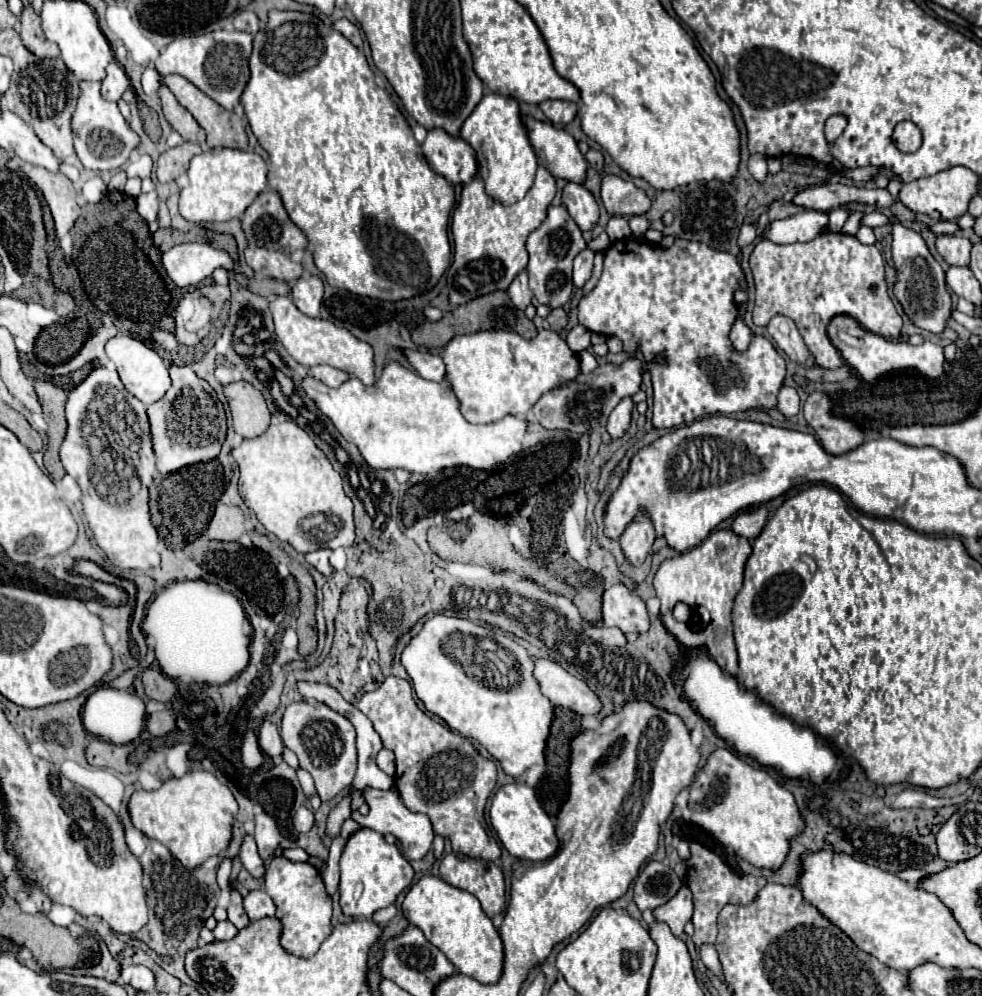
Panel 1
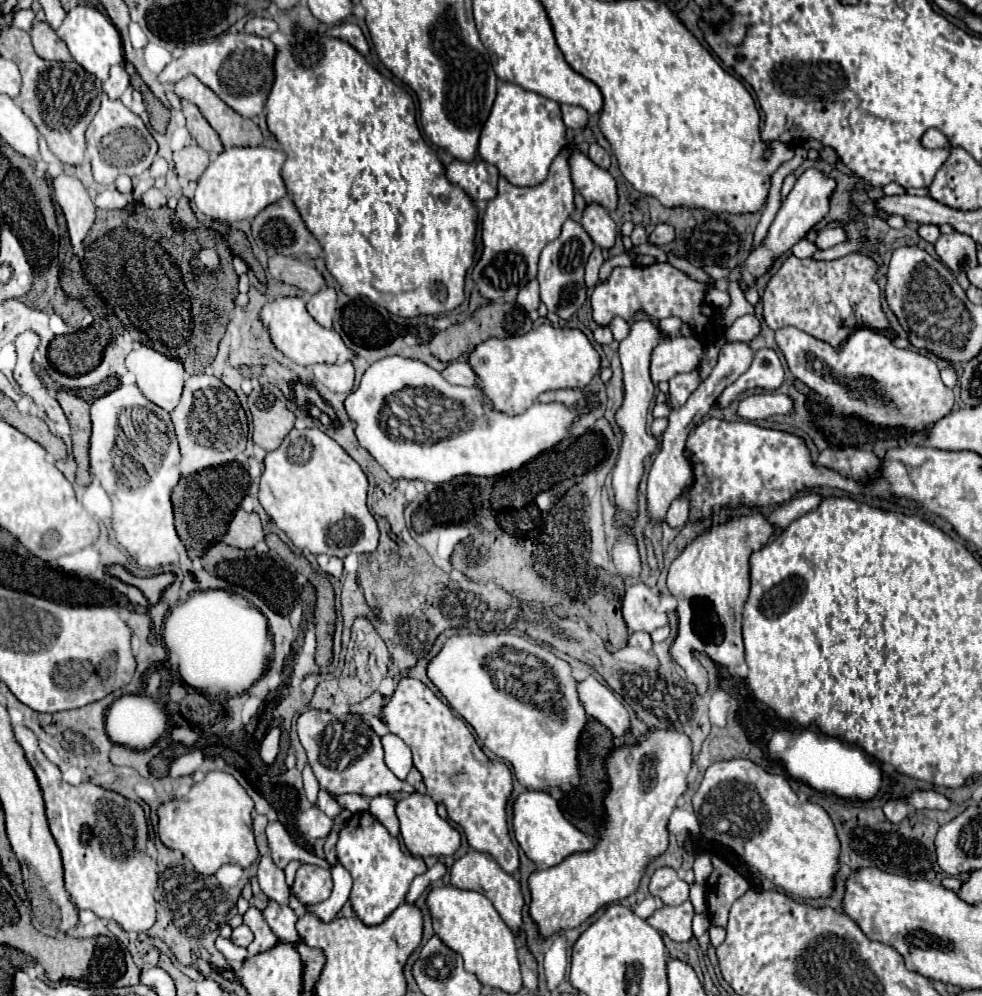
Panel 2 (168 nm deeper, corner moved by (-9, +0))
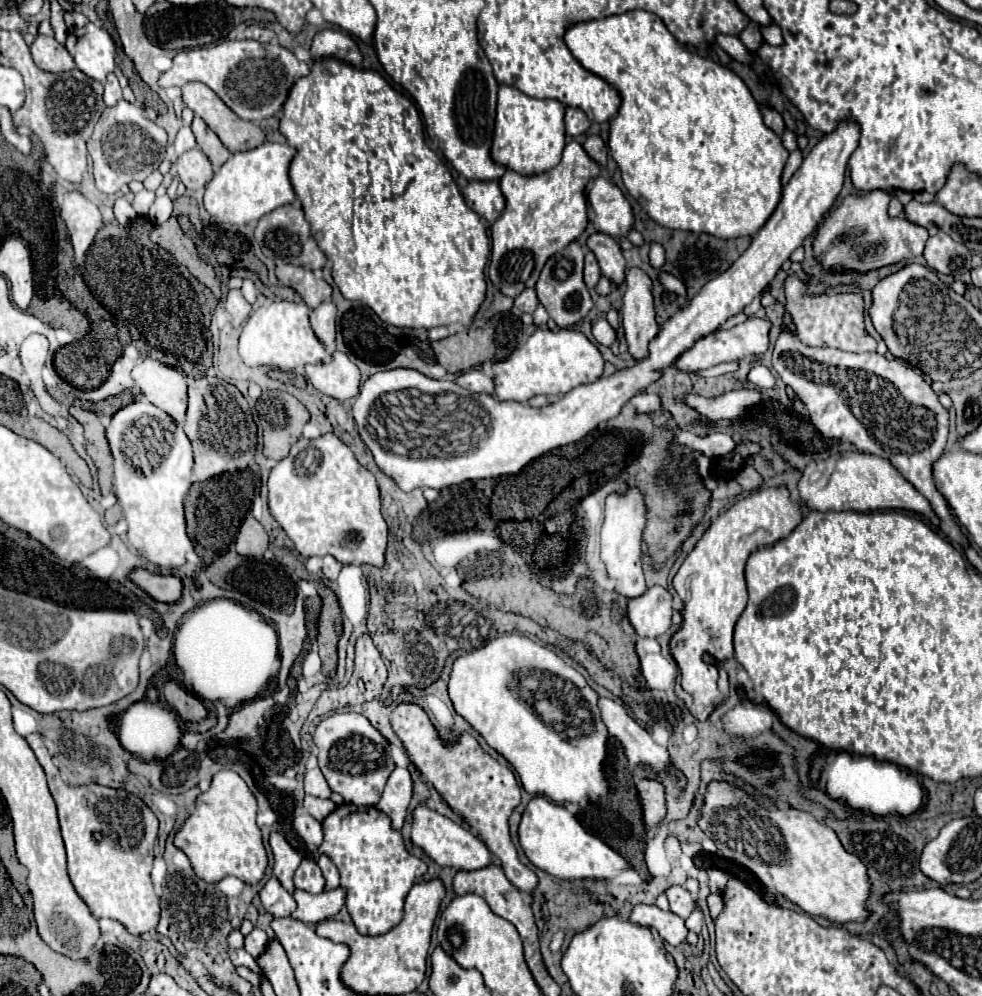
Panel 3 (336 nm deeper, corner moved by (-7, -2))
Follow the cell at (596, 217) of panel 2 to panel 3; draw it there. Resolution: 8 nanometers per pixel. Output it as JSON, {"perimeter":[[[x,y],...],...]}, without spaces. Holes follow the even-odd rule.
{"perimeter":[[[598,232],[598,234],[592,234],[588,238],[588,248],[594,252],[602,274],[612,284],[620,286],[624,282],[624,274],[626,274],[626,260],[622,256],[618,242],[612,236]]]}

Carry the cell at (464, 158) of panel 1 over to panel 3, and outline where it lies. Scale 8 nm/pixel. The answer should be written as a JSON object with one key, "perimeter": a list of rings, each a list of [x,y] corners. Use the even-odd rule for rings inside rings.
{"perimeter":[[[468,182],[468,186],[462,188],[462,194],[466,204],[488,224],[494,224],[506,208],[506,198],[502,196],[498,182]]]}

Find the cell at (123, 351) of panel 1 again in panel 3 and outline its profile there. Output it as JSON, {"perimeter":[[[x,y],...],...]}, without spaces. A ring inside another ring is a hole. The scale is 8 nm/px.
{"perimeter":[[[152,358],[134,366],[132,378],[142,394],[160,410],[170,414],[176,422],[186,418],[186,376]]]}

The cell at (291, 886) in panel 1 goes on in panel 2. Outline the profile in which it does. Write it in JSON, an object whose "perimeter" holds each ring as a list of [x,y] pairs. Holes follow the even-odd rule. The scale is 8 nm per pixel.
{"perimeter":[[[302,864],[296,872],[296,880],[292,884],[290,894],[296,896],[304,906],[314,906],[324,902],[332,892],[332,878],[330,870],[320,866]]]}

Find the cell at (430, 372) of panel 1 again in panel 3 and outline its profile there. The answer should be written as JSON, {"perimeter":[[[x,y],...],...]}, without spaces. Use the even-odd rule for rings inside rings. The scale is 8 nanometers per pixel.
{"perimeter":[[[472,368],[468,372],[464,372],[458,380],[458,386],[466,388],[468,392],[478,392],[478,394],[494,394],[494,380],[490,376],[486,376],[480,368]]]}

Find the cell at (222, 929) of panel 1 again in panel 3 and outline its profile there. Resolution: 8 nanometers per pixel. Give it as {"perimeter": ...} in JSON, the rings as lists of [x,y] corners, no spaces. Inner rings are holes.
{"perimeter":[[[254,928],[254,930],[244,938],[244,950],[248,950],[248,954],[254,956],[254,958],[260,958],[260,956],[266,952],[268,944],[270,944],[270,938],[268,938],[268,934],[266,934],[264,930],[260,930],[260,928]]]}

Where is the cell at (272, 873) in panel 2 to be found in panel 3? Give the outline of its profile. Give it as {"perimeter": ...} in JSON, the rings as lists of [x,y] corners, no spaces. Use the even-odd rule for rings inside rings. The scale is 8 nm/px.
{"perimeter":[[[270,878],[266,882],[266,886],[260,892],[260,900],[266,908],[268,914],[272,914],[274,918],[286,918],[296,910],[296,900],[292,898],[290,892],[286,892],[282,888],[282,884],[278,884],[278,880]]]}

